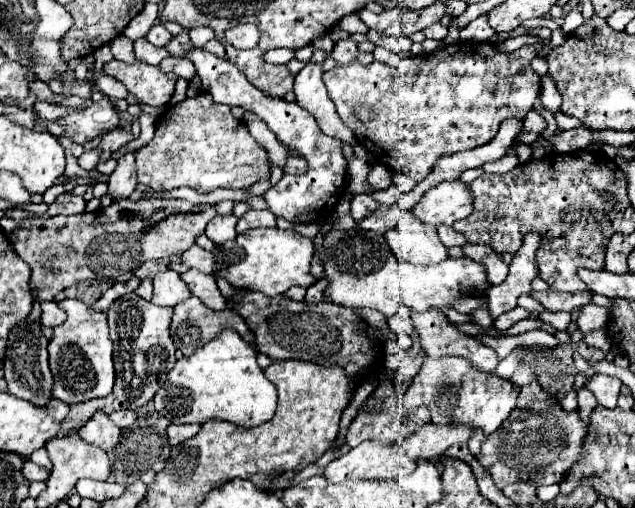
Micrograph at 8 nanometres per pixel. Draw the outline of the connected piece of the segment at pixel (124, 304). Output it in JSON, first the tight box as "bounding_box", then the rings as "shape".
{"bounding_box":[58,292,176,436],"shape":[[[130,292],[124,298],[118,298],[116,302],[112,302],[108,310],[108,322],[110,322],[110,338],[114,342],[114,370],[116,370],[114,390],[104,398],[96,398],[96,400],[88,400],[72,406],[58,436],[70,434],[72,430],[84,426],[96,410],[104,410],[106,414],[114,410],[124,410],[124,408],[136,410],[154,398],[154,394],[166,382],[176,362],[174,358],[176,348],[168,332],[172,314],[174,314],[172,308],[160,308],[150,300],[144,300],[136,292]]]}

